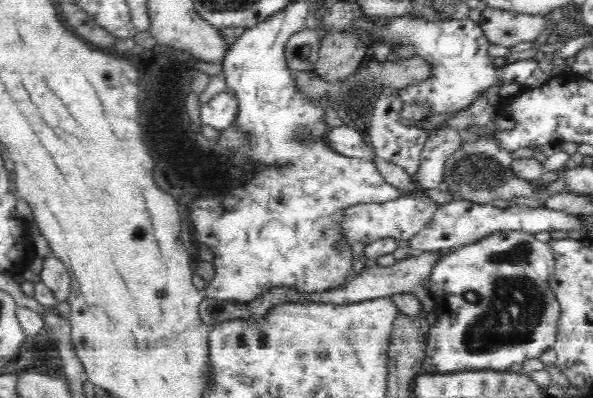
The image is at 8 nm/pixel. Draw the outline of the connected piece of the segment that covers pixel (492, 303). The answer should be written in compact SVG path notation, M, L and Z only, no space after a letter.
M498 230L475 244L453 249L452 252L438 251L428 283L431 295L442 304L444 312L437 315L425 334L424 372L514 369L552 347L556 342L555 334L561 314L560 302L551 287L554 269L551 244L540 242L534 232L522 230Z

